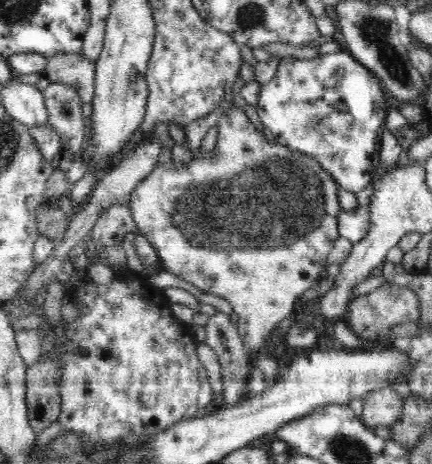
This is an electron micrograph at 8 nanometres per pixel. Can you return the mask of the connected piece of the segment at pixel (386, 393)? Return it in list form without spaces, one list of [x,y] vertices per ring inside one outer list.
[[[390,386],[370,392],[363,401],[362,422],[372,430],[378,426],[390,427],[394,425],[402,417],[405,406],[403,397]]]

